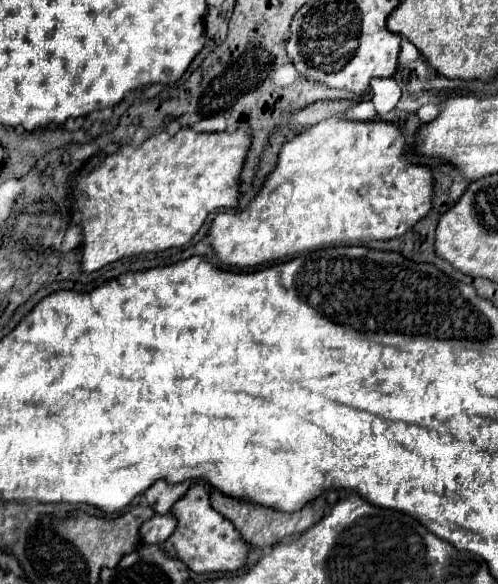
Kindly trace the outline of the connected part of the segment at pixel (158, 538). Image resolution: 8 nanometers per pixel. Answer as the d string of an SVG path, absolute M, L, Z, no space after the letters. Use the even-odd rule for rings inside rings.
M172 512L156 514L140 528L140 536L146 544L162 544L176 528L176 518Z

